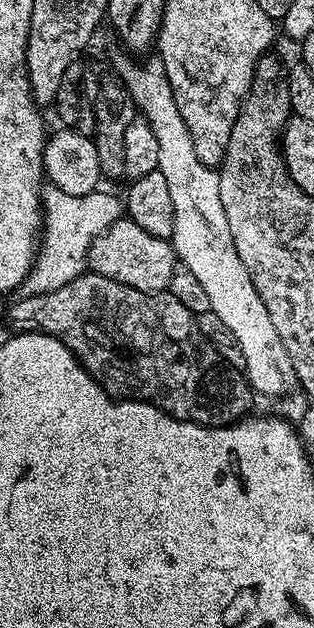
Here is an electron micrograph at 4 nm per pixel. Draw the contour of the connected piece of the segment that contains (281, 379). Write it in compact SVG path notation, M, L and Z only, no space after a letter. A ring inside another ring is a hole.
M151 56L142 63L122 62L116 66L116 70L126 84L126 91L134 101L137 113L146 119L156 136L156 144L160 144L157 169L168 183L168 192L172 196L174 227L169 241L173 245L177 261L187 266L195 274L196 280L200 280L208 296L210 310L216 312L216 316L220 316L220 320L224 320L224 325L231 330L232 336L236 336L236 344L240 344L240 352L244 352L244 373L251 391L255 395L288 393L290 389L298 386L298 377L292 368L288 348L284 348L284 340L280 340L280 332L276 332L276 327L272 325L272 316L268 316L268 308L264 308L264 300L260 300L260 292L256 292L256 284L252 284L250 270L244 268L240 252L236 252L232 231L228 229L228 216L224 216L224 203L220 201L218 170L206 166L204 160L196 156L192 132L188 132L188 124L184 124L184 116L180 116L180 108L176 108L176 96L172 96L172 84L168 84L168 72L164 72L162 59Z

